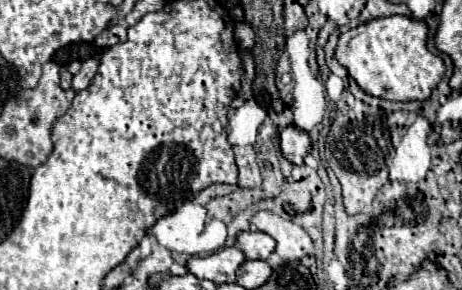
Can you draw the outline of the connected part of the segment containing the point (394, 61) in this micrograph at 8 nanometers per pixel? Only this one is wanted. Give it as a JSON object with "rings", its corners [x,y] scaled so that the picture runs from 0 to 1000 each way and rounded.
{"rings":[[[883,55],[814,62],[736,117],[727,207],[753,241],[771,290],[801,331],[853,352],[892,352],[931,338],[961,262],[961,214],[922,166],[926,90]]]}

